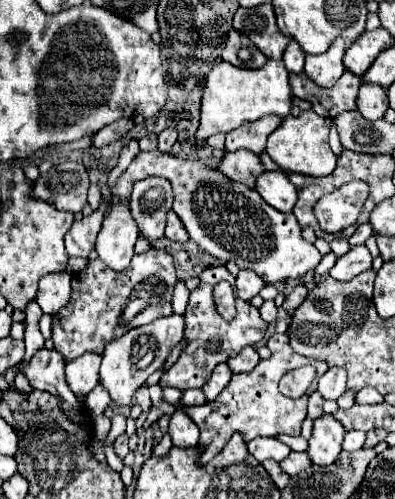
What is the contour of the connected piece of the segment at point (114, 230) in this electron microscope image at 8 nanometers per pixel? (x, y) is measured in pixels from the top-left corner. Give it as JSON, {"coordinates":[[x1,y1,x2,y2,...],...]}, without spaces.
{"coordinates":[[114,201,96,239,98,257,110,269,122,271,128,267,134,255,136,239,138,239,138,227,134,225,128,205]]}

